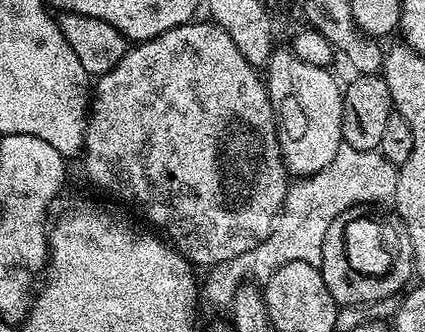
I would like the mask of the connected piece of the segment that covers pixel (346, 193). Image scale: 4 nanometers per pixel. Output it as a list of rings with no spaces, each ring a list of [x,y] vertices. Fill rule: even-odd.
[[[341,146],[339,153],[331,157],[331,165],[319,169],[319,173],[307,175],[298,178],[289,188],[288,194],[285,195],[285,204],[281,207],[281,212],[277,215],[277,220],[273,222],[273,228],[268,237],[255,249],[251,249],[249,254],[244,256],[243,262],[237,261],[232,265],[214,267],[208,272],[209,275],[199,287],[199,299],[202,304],[205,303],[213,311],[221,311],[232,308],[233,298],[237,293],[237,288],[242,286],[245,271],[249,275],[254,275],[258,281],[264,281],[275,273],[275,269],[280,269],[282,265],[287,265],[287,261],[307,261],[307,265],[321,266],[323,257],[323,241],[327,238],[327,229],[331,229],[331,221],[339,217],[352,207],[362,205],[385,205],[395,197],[395,185],[397,184],[398,168],[393,166],[391,161],[387,161],[381,156],[380,150],[364,151],[363,149],[351,149],[350,147]]]

